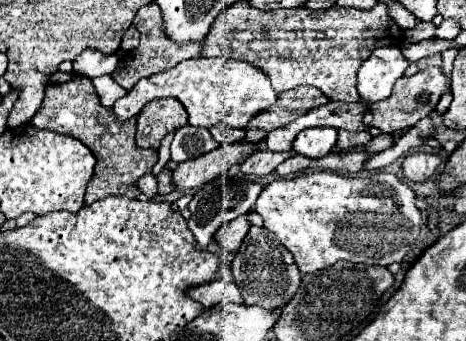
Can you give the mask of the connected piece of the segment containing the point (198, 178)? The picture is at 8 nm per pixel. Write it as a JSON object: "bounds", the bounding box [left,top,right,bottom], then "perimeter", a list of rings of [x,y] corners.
{"bounds":[173,142,259,190],"perimeter":[[[237,142],[233,146],[219,146],[217,150],[203,154],[201,158],[193,158],[187,162],[181,162],[173,170],[173,186],[177,190],[189,190],[189,188],[199,188],[211,180],[215,180],[219,174],[223,174],[229,166],[243,162],[251,152],[255,152],[259,144],[249,144],[249,142]]]}

